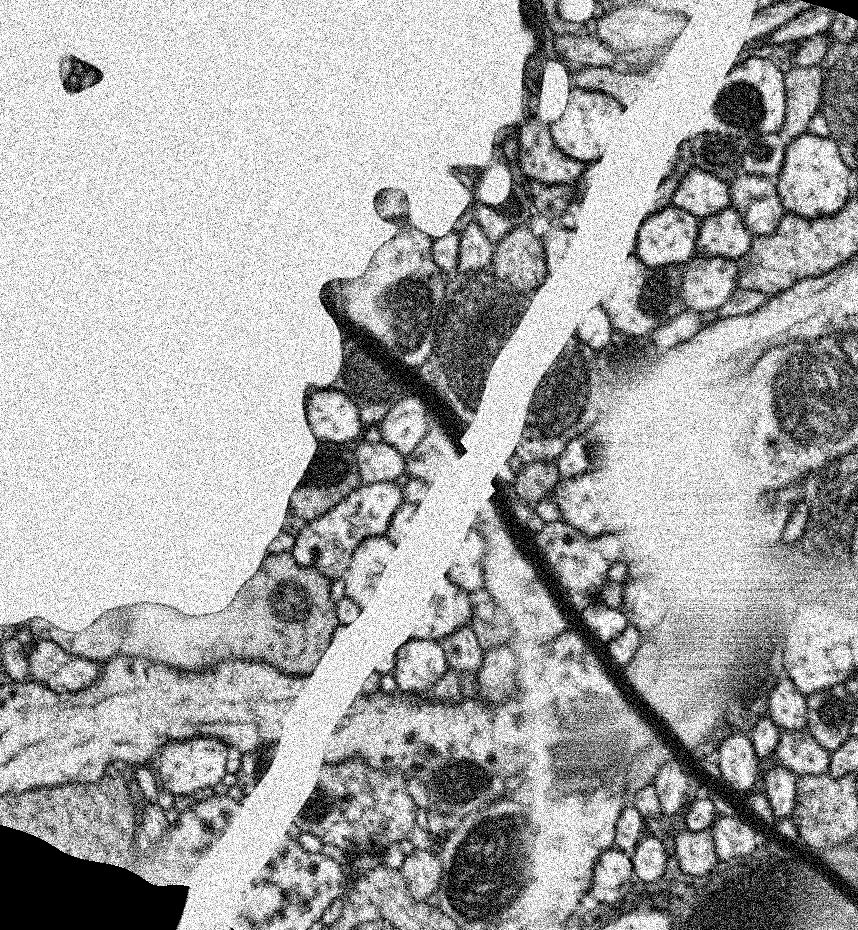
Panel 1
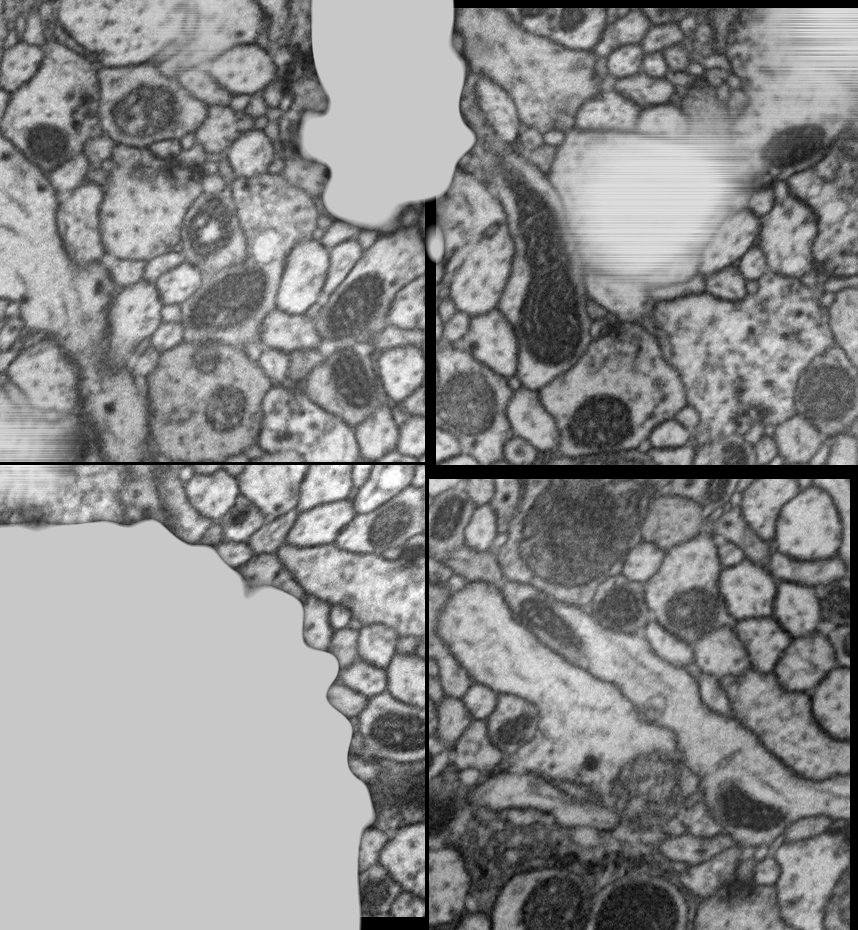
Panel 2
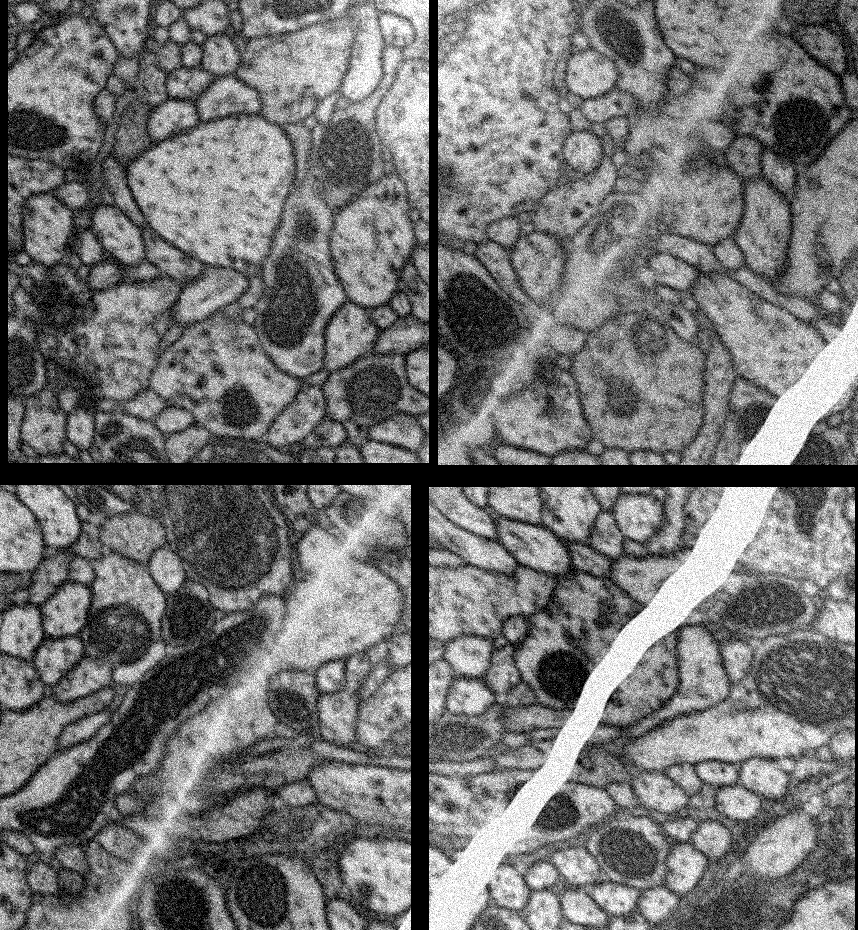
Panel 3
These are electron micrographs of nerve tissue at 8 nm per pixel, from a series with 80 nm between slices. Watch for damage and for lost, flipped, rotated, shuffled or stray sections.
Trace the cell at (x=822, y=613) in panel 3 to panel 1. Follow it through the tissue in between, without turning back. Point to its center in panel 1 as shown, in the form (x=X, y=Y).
(x=422, y=871)

